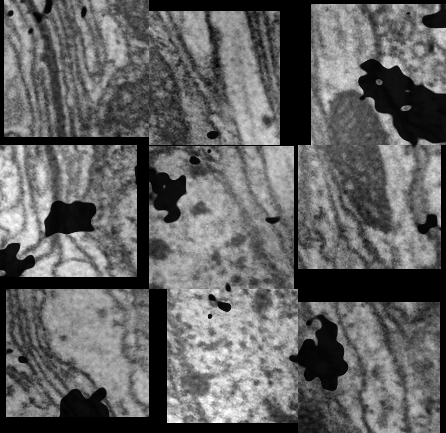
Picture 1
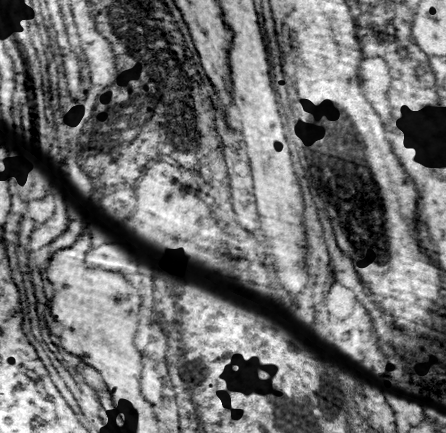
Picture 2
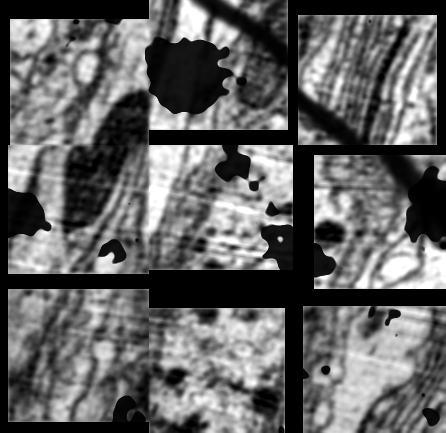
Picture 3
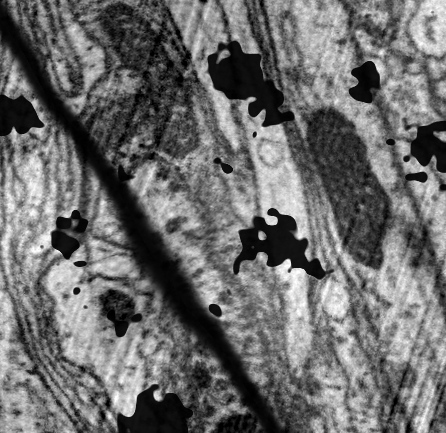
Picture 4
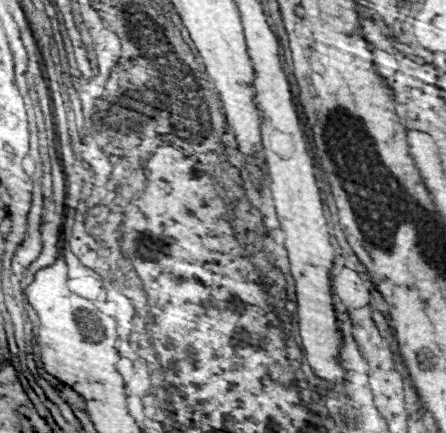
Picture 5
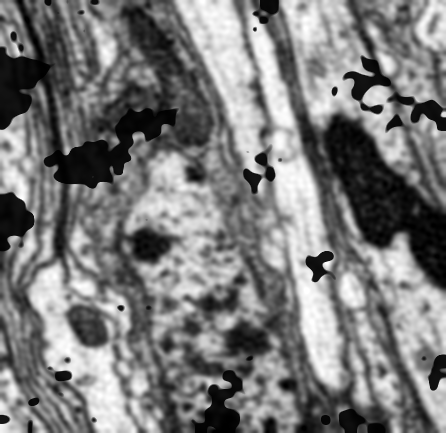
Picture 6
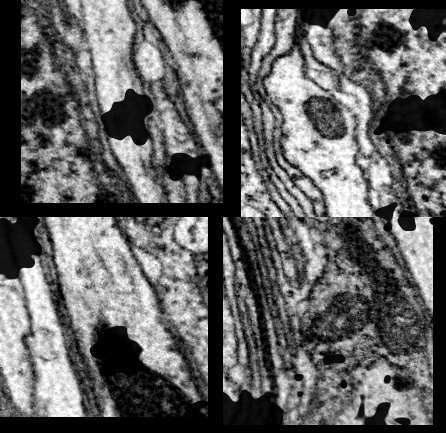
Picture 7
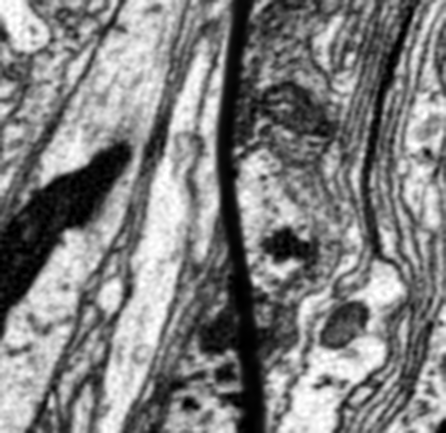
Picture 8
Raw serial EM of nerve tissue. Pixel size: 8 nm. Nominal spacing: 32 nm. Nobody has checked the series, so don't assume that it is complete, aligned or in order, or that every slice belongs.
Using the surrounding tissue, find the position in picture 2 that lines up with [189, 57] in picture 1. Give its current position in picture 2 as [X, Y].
[201, 54]

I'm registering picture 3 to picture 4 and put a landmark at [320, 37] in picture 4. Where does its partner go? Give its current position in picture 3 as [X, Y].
[140, 27]

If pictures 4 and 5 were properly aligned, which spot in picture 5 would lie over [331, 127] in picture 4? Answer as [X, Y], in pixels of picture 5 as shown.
[343, 118]

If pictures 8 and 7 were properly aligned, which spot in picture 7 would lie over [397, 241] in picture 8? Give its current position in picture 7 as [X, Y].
[273, 34]

